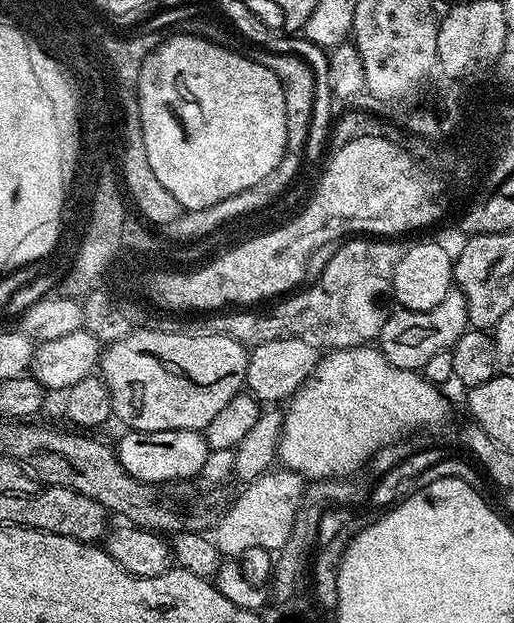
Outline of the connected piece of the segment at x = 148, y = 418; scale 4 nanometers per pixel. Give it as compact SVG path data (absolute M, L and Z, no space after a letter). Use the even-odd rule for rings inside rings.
M135 328L130 334L109 343L101 351L100 377L106 383L107 390L111 396L113 417L115 419L119 418L124 424L123 427L131 430L143 430L144 432L164 432L165 430L197 430L202 432L205 431L208 424L212 424L212 419L215 418L216 412L220 412L220 408L224 408L224 404L228 404L228 400L232 400L232 396L236 396L243 389L246 381L247 347L242 346L228 336L184 336L173 329L170 330L142 330L142 328Z

